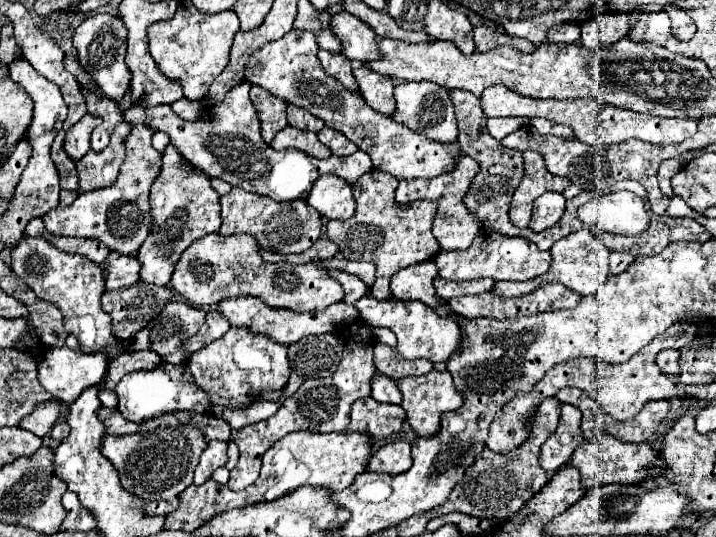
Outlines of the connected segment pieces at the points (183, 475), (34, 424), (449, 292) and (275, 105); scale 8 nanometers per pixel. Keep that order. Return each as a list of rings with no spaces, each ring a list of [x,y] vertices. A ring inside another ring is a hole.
[[[165,414],[143,422],[139,434],[105,436],[101,444],[101,452],[113,462],[121,486],[125,486],[127,492],[143,500],[169,500],[193,484],[193,472],[199,464],[199,456],[207,448],[207,438],[193,426],[179,422],[173,414]]]
[[[47,402],[43,406],[39,406],[33,414],[29,414],[27,418],[23,418],[19,422],[19,426],[23,430],[29,430],[33,432],[35,436],[39,438],[45,438],[47,432],[53,428],[53,424],[57,422],[57,416],[59,416],[59,410],[61,410],[61,402]]]
[[[483,278],[483,282],[435,282],[435,290],[443,300],[451,300],[465,294],[481,294],[493,290],[497,280]]]
[[[253,86],[251,88],[251,102],[255,106],[255,110],[259,112],[259,120],[261,120],[261,134],[263,140],[269,144],[273,140],[273,136],[287,126],[287,102],[281,98],[275,98],[271,94],[267,94],[267,90]]]

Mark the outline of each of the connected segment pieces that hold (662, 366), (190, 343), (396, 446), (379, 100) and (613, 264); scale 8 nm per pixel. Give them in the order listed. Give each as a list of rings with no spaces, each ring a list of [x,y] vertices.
[[[663,350],[657,354],[657,366],[663,374],[673,374],[677,376],[679,374],[679,350]]]
[[[207,312],[205,324],[199,328],[199,332],[193,338],[189,338],[185,342],[185,348],[194,353],[203,348],[203,346],[211,344],[213,340],[221,338],[229,328],[231,328],[231,324],[223,318],[223,314],[219,314],[219,312]]]
[[[389,442],[373,454],[369,462],[369,470],[387,472],[387,474],[403,474],[411,468],[411,464],[413,464],[411,444],[409,442]]]
[[[359,64],[355,70],[355,80],[359,84],[361,96],[373,110],[379,110],[385,116],[393,116],[395,98],[393,98],[393,80],[381,74],[375,74],[365,64]]]
[[[611,252],[611,256],[609,256],[609,270],[611,270],[611,274],[621,274],[623,270],[627,270],[627,266],[633,260],[635,258],[629,252]]]

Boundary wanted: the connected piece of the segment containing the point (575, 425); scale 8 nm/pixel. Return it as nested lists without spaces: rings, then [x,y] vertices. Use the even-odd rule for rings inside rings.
[[[563,404],[561,406],[561,422],[559,428],[547,438],[547,442],[541,446],[541,466],[551,476],[555,470],[559,470],[565,462],[569,462],[571,452],[575,452],[575,446],[583,444],[581,434],[581,412],[575,406]]]

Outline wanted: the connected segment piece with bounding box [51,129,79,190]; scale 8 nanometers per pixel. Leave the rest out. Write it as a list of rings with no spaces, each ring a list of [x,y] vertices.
[[[63,129],[58,132],[52,144],[51,157],[58,169],[59,178],[61,178],[61,188],[63,190],[77,190],[79,179],[76,164],[67,156],[63,148],[65,134]]]

